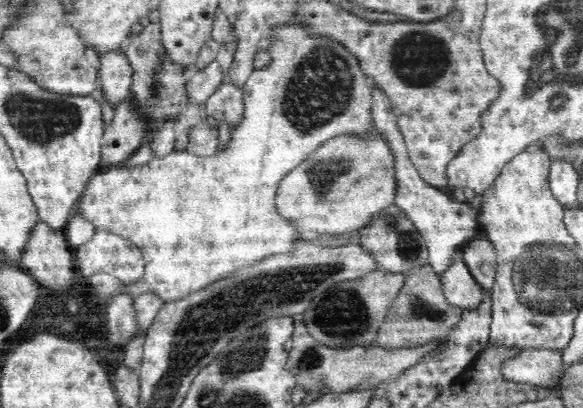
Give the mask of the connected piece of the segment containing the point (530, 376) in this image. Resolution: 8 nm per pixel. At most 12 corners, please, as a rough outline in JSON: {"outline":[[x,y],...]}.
{"outline":[[521,348],[505,360],[505,380],[559,387],[563,350]]}

